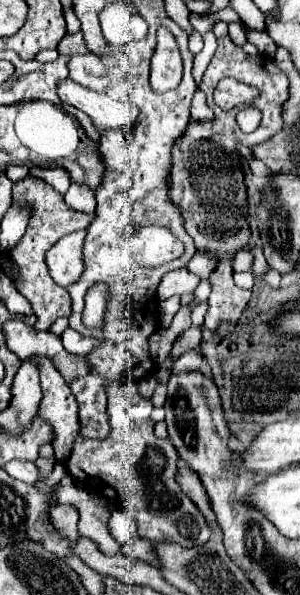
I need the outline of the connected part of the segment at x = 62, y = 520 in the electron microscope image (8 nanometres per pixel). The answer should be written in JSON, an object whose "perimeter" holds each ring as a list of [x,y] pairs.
{"perimeter":[[[57,505],[49,511],[49,517],[53,521],[53,525],[67,535],[71,541],[77,539],[79,531],[77,531],[77,521],[79,521],[79,511],[75,505]]]}

